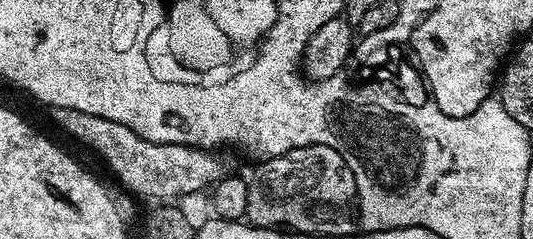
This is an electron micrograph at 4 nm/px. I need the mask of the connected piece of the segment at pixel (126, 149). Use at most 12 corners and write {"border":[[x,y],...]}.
{"border":[[55,109],[126,189],[178,199],[227,176],[209,149]]}

